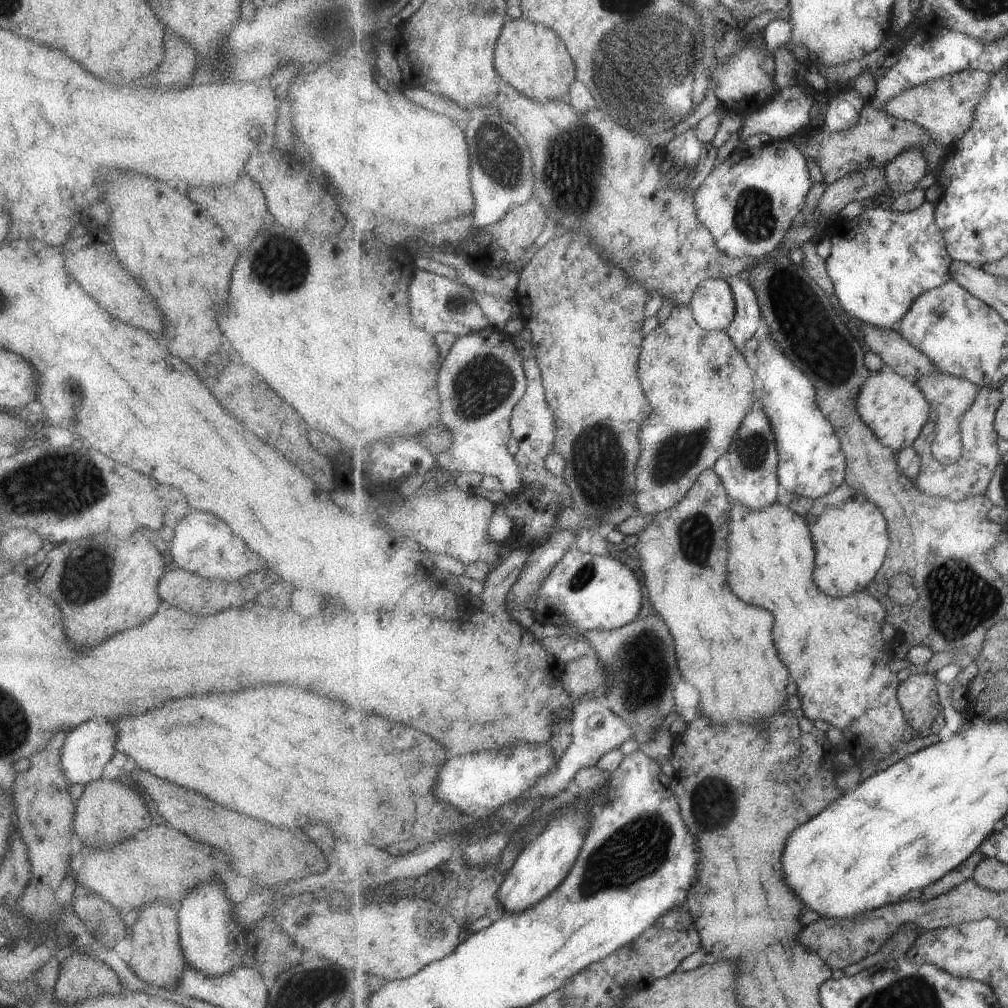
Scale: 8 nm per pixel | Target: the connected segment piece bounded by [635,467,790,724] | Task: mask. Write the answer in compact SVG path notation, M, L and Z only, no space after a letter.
M714 467L708 468L679 504L653 515L651 524L637 534L635 547L635 552L641 556L641 570L649 596L677 640L683 680L701 692L702 716L715 724L723 724L733 716L749 716L751 720L773 716L787 706L790 696L787 694L789 670L781 662L773 642L773 614L741 602L727 582L731 514L732 500L724 482Z

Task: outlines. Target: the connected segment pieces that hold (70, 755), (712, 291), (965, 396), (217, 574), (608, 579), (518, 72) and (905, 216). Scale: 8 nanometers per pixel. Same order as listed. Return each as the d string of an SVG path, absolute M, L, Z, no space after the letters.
M91 719L75 728L69 730L66 734L62 749L60 752L60 763L65 778L70 782L86 785L95 779L103 778L103 764L109 761L114 754L114 742L116 739L116 730L110 721L104 719Z
M707 279L690 304L696 321L708 331L726 330L736 319L736 296L727 279Z
M931 373L917 380L917 384L925 393L927 400L932 404L937 414L937 440L933 440L933 456L943 464L954 463L962 453L960 422L965 412L976 402L981 387L973 384L970 380L956 377L947 373Z
M189 512L174 526L171 543L168 544L167 559L171 567L186 570L209 580L239 580L246 574L266 567L265 560L249 552L249 548L237 538L227 524L207 512Z
M579 547L569 549L563 559L544 580L532 614L542 624L562 624L570 632L588 634L591 631L606 631L621 628L639 616L643 606L643 590L629 566L606 556L584 553Z
M525 18L509 19L501 31L496 44L496 69L503 83L513 85L521 94L541 103L557 101L557 98L563 101L577 74L576 61L559 33Z
M925 201L916 211L908 213L879 205L863 209L853 220L841 220L832 236L832 253L827 260L827 268L839 304L846 312L863 323L891 329L903 320L919 296L952 280L952 262L944 231L936 221L935 203Z

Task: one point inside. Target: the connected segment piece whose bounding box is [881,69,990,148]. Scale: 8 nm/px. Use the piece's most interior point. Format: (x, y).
(946, 107)

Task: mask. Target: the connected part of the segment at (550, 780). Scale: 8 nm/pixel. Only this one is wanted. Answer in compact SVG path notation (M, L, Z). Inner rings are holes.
M577 699L574 701L574 717L572 718L573 742L560 760L558 769L551 771L538 780L538 783L528 790L521 799L514 801L513 804L521 803L524 800L539 798L539 796L547 796L551 798L564 788L567 788L567 782L574 780L575 773L586 766L597 764L603 753L617 749L621 743L632 738L632 725L617 716L611 709L604 708L603 704L596 706L593 699Z

